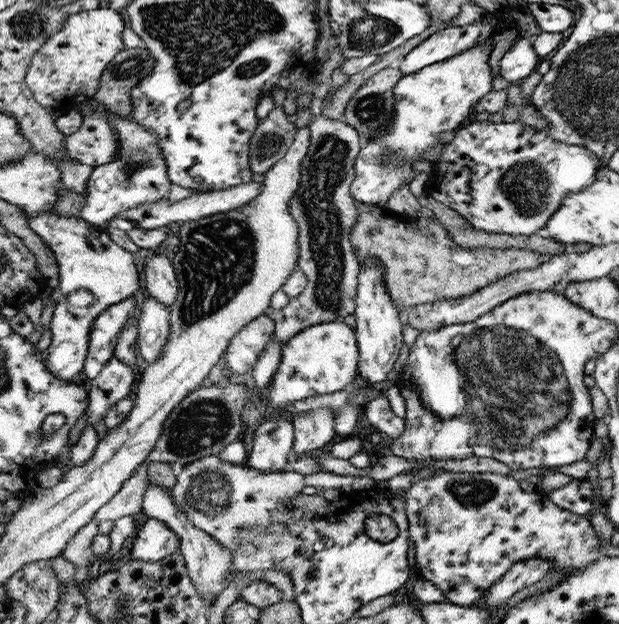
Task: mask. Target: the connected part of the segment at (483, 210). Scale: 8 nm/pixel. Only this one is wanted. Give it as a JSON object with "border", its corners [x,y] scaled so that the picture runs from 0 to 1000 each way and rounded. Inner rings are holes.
{"border":[[[788,192],[780,196],[766,194],[748,204],[743,210],[737,210],[733,223],[724,231],[719,231],[711,248],[711,255],[701,260],[701,274],[693,280],[693,288],[688,292],[687,308],[688,313],[706,319],[711,325],[722,329],[737,341],[743,343],[756,357],[761,357],[769,367],[788,373],[821,373],[821,377],[856,377],[866,373],[869,367],[879,367],[887,357],[887,351],[893,348],[910,329],[910,319],[916,309],[931,311],[939,309],[948,303],[963,288],[964,274],[971,271],[971,255],[966,255],[958,242],[948,236],[932,234],[927,231],[916,231],[895,224],[893,220],[884,212],[861,205],[859,202],[845,199],[843,196],[809,196],[798,197]]]}

